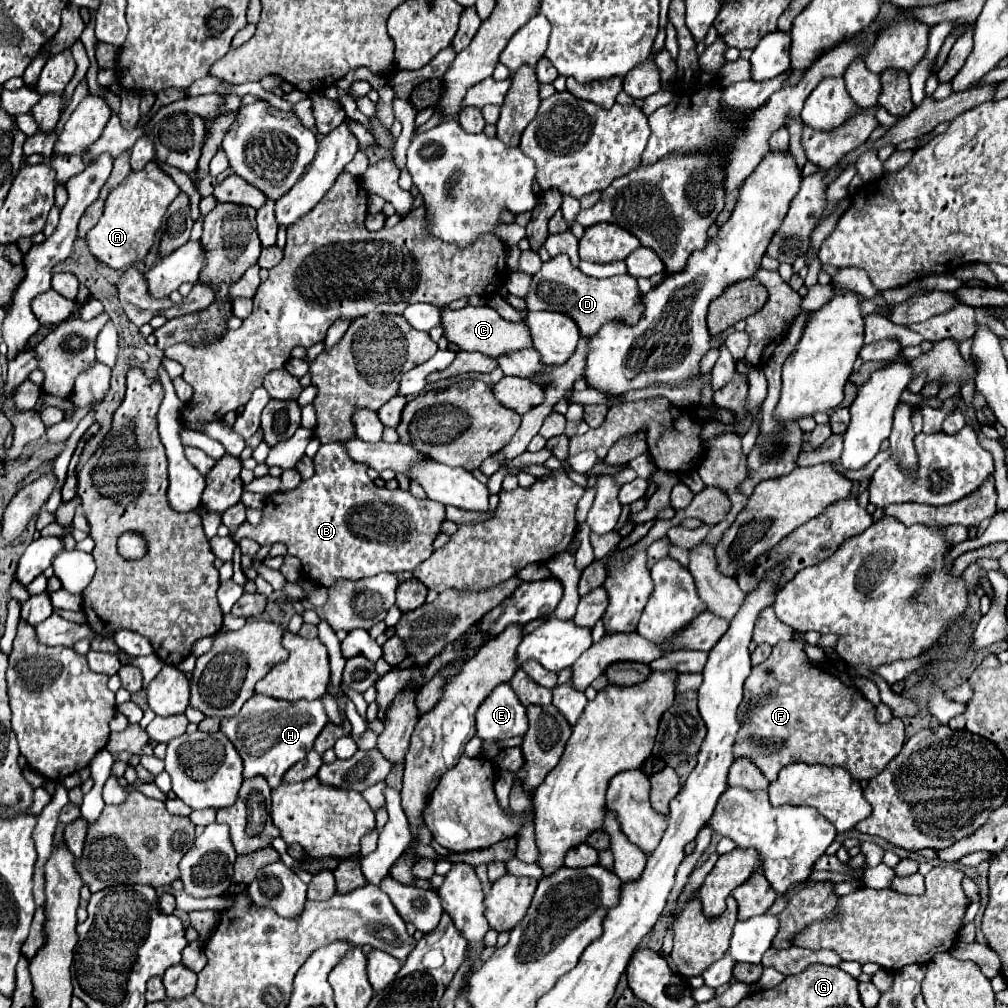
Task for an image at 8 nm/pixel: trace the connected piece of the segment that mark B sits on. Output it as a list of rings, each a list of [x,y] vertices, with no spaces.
[[[342,443],[322,445],[314,467],[314,477],[302,481],[296,491],[268,497],[258,527],[244,523],[234,537],[238,541],[250,537],[260,545],[286,543],[288,555],[298,557],[306,567],[306,577],[322,587],[338,579],[358,581],[384,571],[414,571],[432,555],[432,543],[446,521],[444,505],[416,499],[410,491],[376,487],[366,473],[368,467],[356,463]]]

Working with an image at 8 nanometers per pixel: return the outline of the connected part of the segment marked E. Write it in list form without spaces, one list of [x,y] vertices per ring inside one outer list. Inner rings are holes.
[[[508,683],[498,685],[476,713],[476,735],[484,741],[518,737],[524,735],[526,729],[526,707],[518,701]]]

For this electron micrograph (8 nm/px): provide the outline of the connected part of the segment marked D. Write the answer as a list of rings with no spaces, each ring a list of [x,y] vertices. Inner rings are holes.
[[[564,255],[544,263],[542,269],[532,277],[526,305],[530,311],[556,311],[568,315],[578,325],[580,337],[592,337],[606,321],[636,325],[644,313],[644,305],[640,303],[640,289],[634,277],[616,275],[608,279],[594,279],[572,267]]]

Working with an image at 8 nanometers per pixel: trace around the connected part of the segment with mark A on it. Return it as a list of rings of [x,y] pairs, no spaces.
[[[150,161],[140,173],[130,173],[106,199],[106,209],[100,221],[86,233],[90,253],[112,269],[128,269],[142,261],[154,245],[156,231],[162,223],[168,205],[176,199],[180,187]]]

